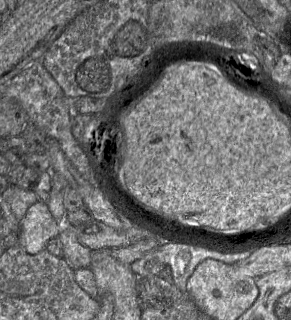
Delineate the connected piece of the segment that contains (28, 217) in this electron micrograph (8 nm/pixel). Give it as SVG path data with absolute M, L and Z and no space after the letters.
M37 201L29 207L20 222L19 245L34 255L46 249L47 242L58 237L64 223L58 222L44 201Z

